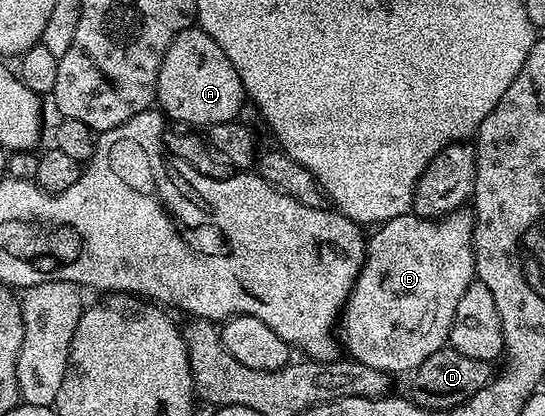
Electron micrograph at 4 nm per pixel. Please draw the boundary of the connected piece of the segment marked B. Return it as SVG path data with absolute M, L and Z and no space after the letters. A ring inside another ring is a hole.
M467 208L453 210L438 220L419 218L408 212L382 223L376 229L379 231L366 239L367 255L363 258L363 267L347 298L347 305L341 311L341 342L354 361L383 370L388 376L406 375L414 372L421 360L429 360L433 352L448 345L453 312L457 312L465 288L476 281L474 227L474 213Z

